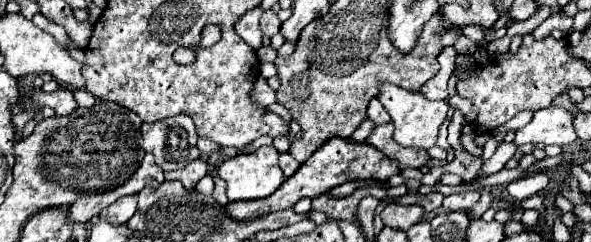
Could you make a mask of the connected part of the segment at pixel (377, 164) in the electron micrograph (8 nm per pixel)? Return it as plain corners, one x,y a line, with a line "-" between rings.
331,137
305,163
301,163
301,167
291,177
287,177
281,183
281,189
277,189
277,193
273,193
261,201
233,201
227,205
227,209
229,209
229,213
233,213
233,217
241,217
241,219
261,217
261,215
277,211
277,209
289,209
297,199
303,199
303,197
313,199
345,181
357,181
357,179
387,181
395,173
399,173
397,161
389,159
385,153
381,153
373,145
355,143
355,141
349,141
343,137

